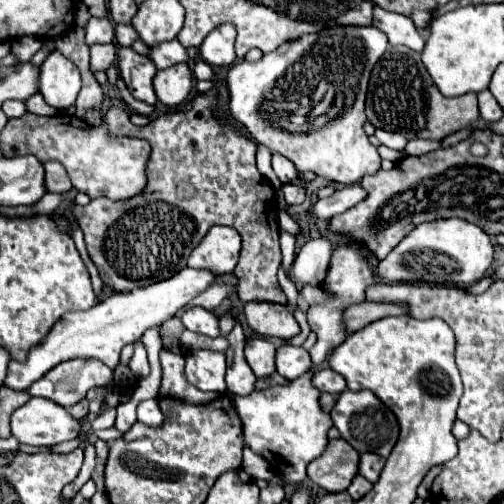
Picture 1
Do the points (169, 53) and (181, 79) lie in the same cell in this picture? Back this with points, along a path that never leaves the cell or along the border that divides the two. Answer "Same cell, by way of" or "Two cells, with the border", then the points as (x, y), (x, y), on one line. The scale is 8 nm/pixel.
Two cells, with the border (157, 70), (168, 69), (168, 67), (171, 67), (172, 65), (177, 65), (178, 63), (190, 64)

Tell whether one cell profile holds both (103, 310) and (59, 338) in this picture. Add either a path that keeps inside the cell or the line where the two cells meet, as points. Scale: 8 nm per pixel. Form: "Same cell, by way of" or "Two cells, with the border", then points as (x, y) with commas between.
Same cell, by way of (81, 326)

